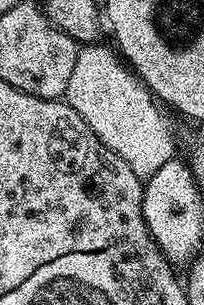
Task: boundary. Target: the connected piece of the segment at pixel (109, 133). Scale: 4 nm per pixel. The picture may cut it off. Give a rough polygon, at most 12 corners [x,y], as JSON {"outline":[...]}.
{"outline":[[108,47],[78,48],[64,100],[137,177],[174,160],[162,106]]}

